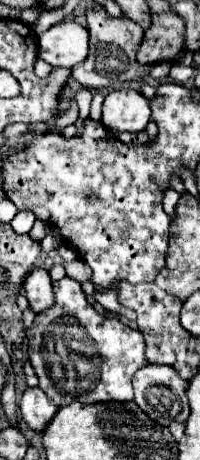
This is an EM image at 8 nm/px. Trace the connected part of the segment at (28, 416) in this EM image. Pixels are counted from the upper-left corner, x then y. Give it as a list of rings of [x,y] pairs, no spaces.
[[[29,387],[23,393],[19,407],[21,407],[23,421],[33,431],[43,431],[43,427],[53,419],[55,411],[59,409],[57,405],[51,403],[51,399],[47,399],[47,395],[39,387]]]

